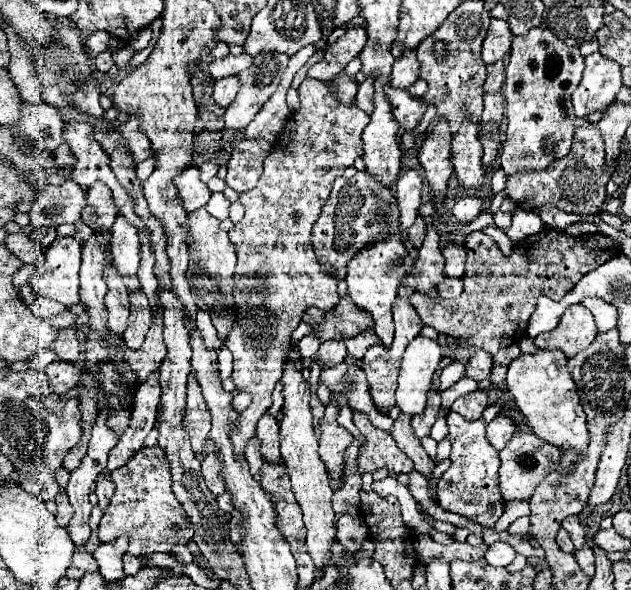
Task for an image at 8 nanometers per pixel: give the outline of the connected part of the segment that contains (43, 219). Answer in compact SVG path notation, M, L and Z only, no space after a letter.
M71 180L59 186L45 186L31 210L31 226L59 226L67 222L77 222L85 206L83 188Z

